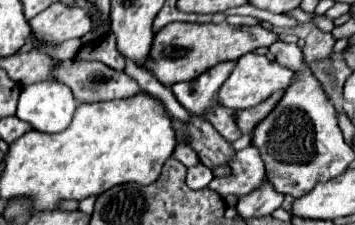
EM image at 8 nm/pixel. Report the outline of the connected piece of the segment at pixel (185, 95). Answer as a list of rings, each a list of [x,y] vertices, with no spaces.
[[[235,60],[219,62],[213,68],[205,70],[201,76],[197,76],[191,82],[179,82],[173,84],[175,98],[197,118],[203,118],[209,110],[215,110],[219,106],[219,90],[223,82],[229,78],[231,70],[235,68]]]

